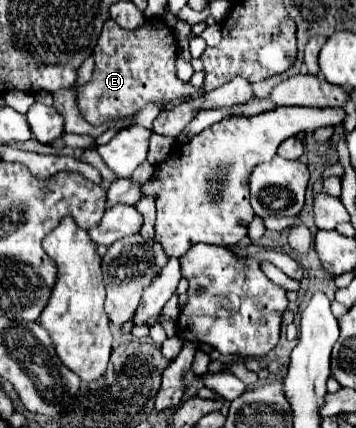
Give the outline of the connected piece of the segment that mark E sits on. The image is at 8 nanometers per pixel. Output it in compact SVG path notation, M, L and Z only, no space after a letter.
M112 19L104 23L98 45L94 47L94 73L88 85L78 91L78 107L84 119L92 125L136 115L146 103L154 101L162 109L174 109L190 97L202 95L202 89L194 89L190 83L182 83L176 77L176 35L164 23L164 19L148 19L136 31L118 27Z

